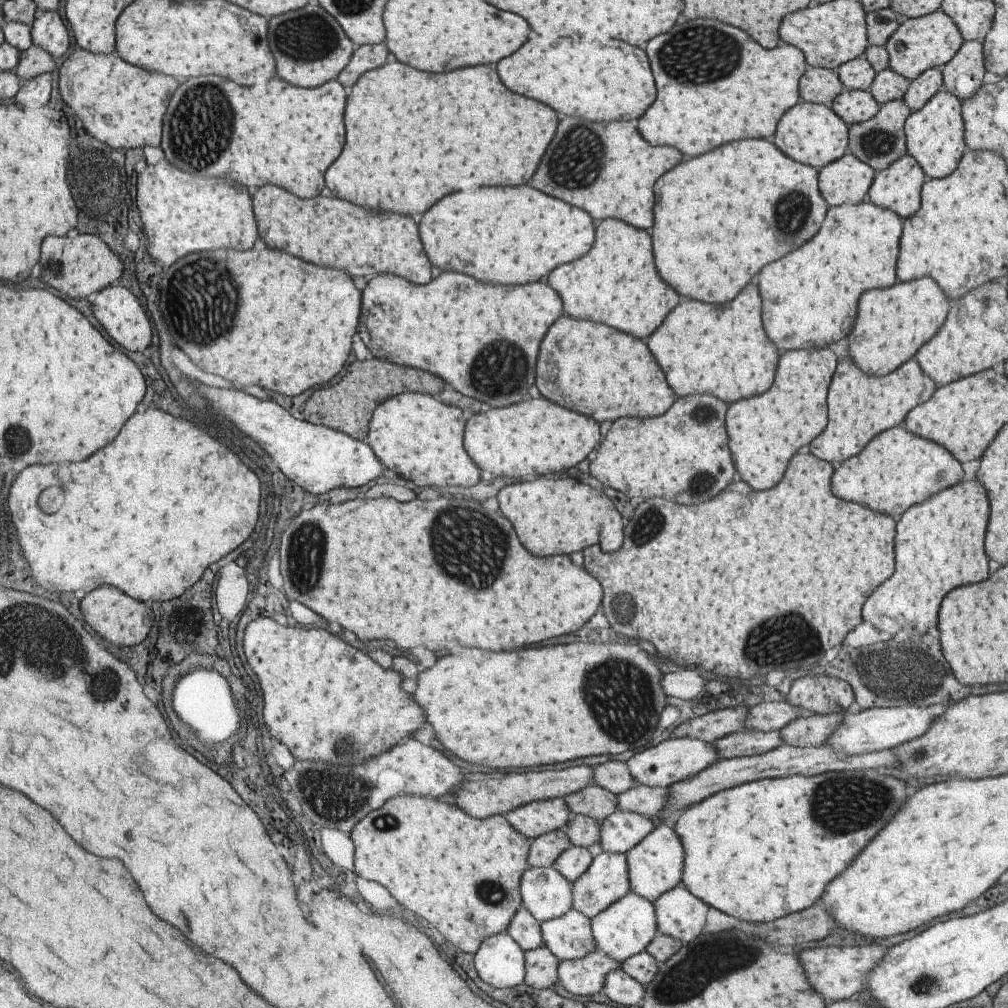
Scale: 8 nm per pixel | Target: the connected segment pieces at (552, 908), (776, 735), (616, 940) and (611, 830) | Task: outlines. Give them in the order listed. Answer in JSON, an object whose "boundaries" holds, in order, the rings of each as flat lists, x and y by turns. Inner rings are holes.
{"boundaries":[[[528,867,521,878,521,906,540,923,573,908,572,882,552,867]],[[746,729,740,732,732,732,732,734,713,742,720,760,761,755,778,748,782,744,780,731,748,732]],[[638,893,628,894,611,904,605,911,591,918,593,937,597,941,597,950,610,956,612,960,623,963,631,956,646,951,646,947,657,936,657,909,653,902,646,900]],[[616,810,600,823,600,842,604,852,624,854,632,851,653,831,654,819,641,814]]]}

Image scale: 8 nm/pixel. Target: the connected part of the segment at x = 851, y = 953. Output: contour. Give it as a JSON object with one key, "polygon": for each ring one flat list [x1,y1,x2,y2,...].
{"polygon":[[872,943,869,946,835,946,818,947,813,949,806,949,797,954,806,980,810,982,810,986,814,988,814,992,818,996,823,996,828,1003,834,1003,841,1000,849,999,854,996,856,992,862,993,868,974,874,968,874,964,878,964,886,954,887,948]]}

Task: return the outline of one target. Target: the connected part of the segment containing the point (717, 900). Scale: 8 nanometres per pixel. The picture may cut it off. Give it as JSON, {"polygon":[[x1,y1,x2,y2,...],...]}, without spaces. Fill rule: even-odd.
{"polygon":[[850,769,812,776,794,775,775,779,760,779,721,790,705,798,702,802,686,808,686,812,674,824,673,828,677,831,677,835,681,837,682,844,685,847,685,868,681,882,685,884,685,887,691,893,694,893,694,896,705,901,707,905,714,906,714,908,729,914,735,921,745,920,746,922,756,922,759,924,781,919,783,916,788,916,808,908,816,902,821,902,826,884,830,880,834,880,834,877,839,876,840,872,844,872,844,868,848,868,854,862,854,858,858,856,858,853,862,852,862,848,866,848,866,844,892,820,892,816,906,802,909,792,909,789,905,787,905,781,897,780,894,776,888,776,888,774,882,774,882,772,877,772,876,769],[820,840,822,840,822,844,824,844,824,840,828,840,828,842,834,840,836,848,830,850,830,846,826,846,828,850,820,850,820,846,822,846]]}

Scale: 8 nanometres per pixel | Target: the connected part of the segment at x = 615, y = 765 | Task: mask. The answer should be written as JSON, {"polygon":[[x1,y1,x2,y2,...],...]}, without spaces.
{"polygon":[[609,760,594,766,593,771,593,784,615,795,622,794,622,792,626,792,628,788,639,784,639,782,636,782,636,780,630,776,628,766,622,761]]}

